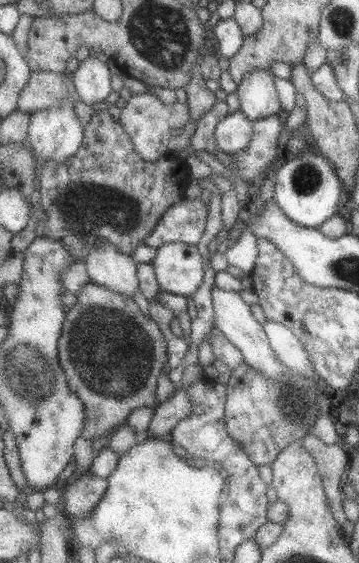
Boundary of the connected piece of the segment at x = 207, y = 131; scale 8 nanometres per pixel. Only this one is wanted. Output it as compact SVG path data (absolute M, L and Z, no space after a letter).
M217 101L209 113L205 114L197 122L197 129L190 138L191 147L195 151L206 151L210 154L218 148L216 143L216 130L220 123L230 116L232 112L228 109L228 103Z

